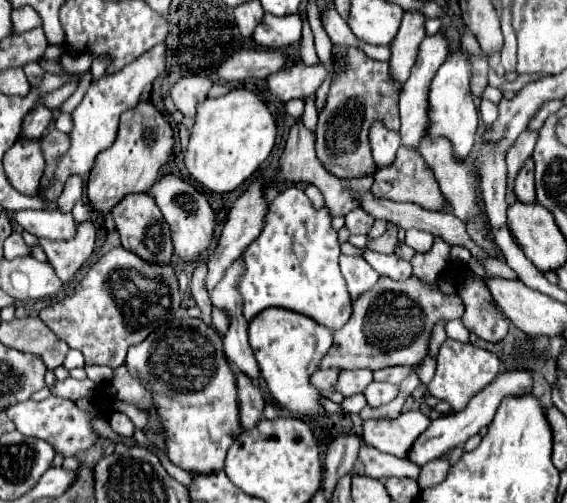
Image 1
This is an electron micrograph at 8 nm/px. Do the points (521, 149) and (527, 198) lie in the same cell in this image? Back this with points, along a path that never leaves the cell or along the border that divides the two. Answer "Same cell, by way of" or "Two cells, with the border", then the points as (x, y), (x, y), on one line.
Two cells, with the border (517, 201), (517, 196), (513, 191), (515, 177), (518, 175), (518, 172), (522, 169), (524, 162), (526, 162), (528, 158), (534, 157)

